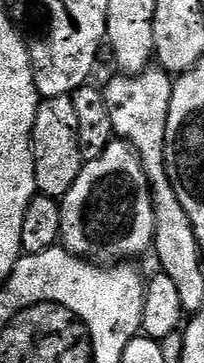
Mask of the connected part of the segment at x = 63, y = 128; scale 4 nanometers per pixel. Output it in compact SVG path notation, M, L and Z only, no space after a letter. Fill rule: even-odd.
M71 96L52 97L39 102L32 146L37 194L60 201L68 189L76 185L76 177L80 177L83 164L80 157L80 133L76 129L76 105Z

